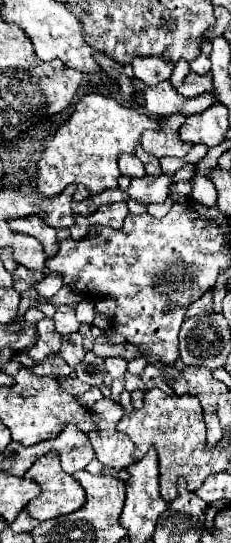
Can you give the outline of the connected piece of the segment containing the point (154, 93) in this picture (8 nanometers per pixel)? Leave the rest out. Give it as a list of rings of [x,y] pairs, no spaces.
[[[131,78],[131,84],[135,86],[135,102],[143,98],[143,110],[149,116],[171,116],[171,114],[183,114],[185,118],[191,114],[199,114],[207,110],[211,104],[215,104],[215,98],[211,94],[201,94],[195,98],[185,98],[177,90],[173,90],[171,82],[161,82],[159,86],[143,86],[137,78]]]

